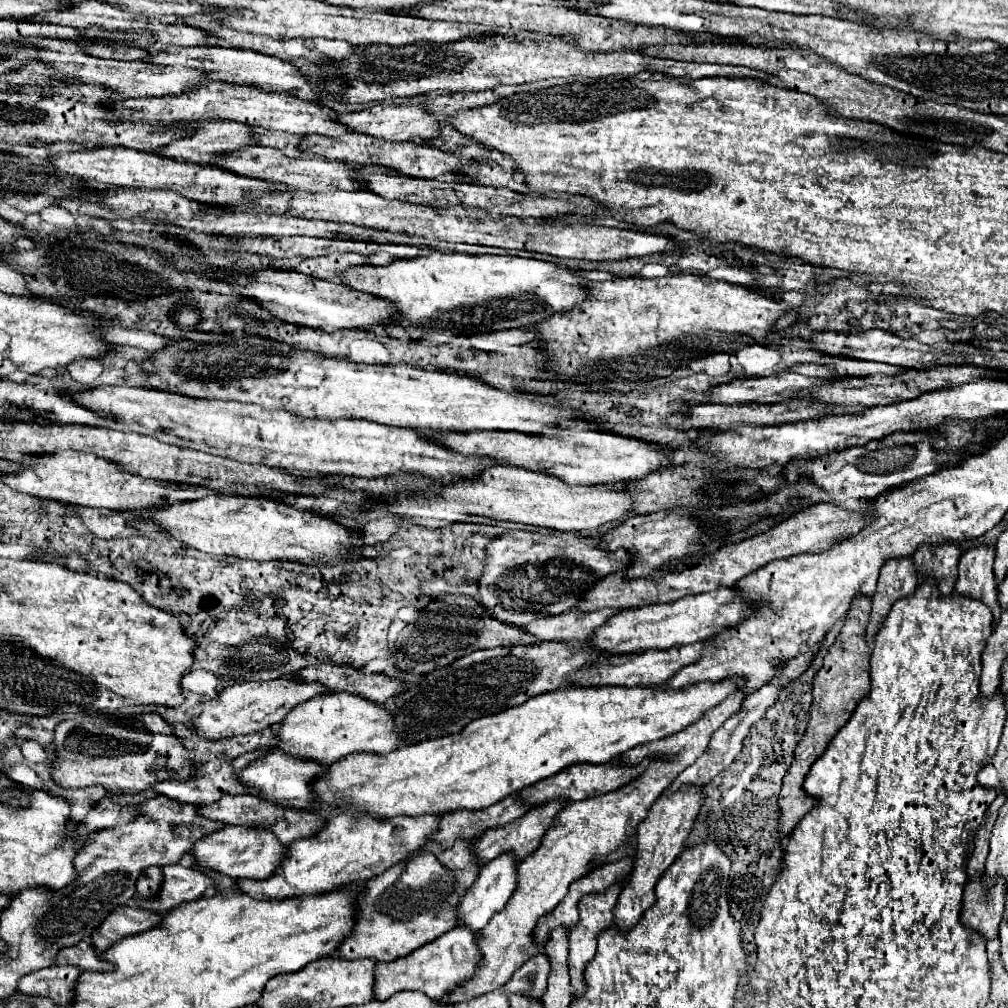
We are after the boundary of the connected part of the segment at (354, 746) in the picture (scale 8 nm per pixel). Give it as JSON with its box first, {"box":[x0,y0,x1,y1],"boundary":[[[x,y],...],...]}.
{"box":[275,692,403,766],"boundary":[[[345,692],[321,694],[295,706],[275,730],[275,736],[275,746],[285,754],[301,760],[313,760],[323,766],[329,766],[335,760],[355,752],[387,754],[403,744],[401,738],[393,734],[393,722],[389,722],[387,710],[373,702],[365,702],[365,698],[357,698]]]}

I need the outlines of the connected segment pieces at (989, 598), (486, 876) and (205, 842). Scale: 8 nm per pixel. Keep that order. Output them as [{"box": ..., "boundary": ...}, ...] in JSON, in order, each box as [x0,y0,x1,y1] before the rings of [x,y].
[{"box":[955,546,999,620],"boundary":[[[975,546],[961,554],[959,560],[959,578],[955,584],[955,592],[985,602],[993,618],[997,620],[999,602],[997,602],[997,582],[993,576],[993,546]]]},{"box":[457,852,519,932],"boundary":[[[505,852],[499,858],[495,858],[495,860],[491,860],[489,864],[483,866],[483,870],[479,872],[473,886],[461,896],[461,900],[457,904],[459,926],[465,926],[473,932],[481,930],[497,910],[503,910],[505,902],[509,900],[509,896],[513,894],[515,884],[517,884],[517,864],[519,862],[513,858],[513,854]]]},{"box":[189,826,285,878],"boundary":[[[223,826],[221,830],[197,840],[189,854],[199,866],[227,874],[231,878],[265,878],[265,874],[273,874],[273,866],[277,866],[277,858],[281,858],[283,848],[285,846],[273,838],[271,830],[253,826]]]}]

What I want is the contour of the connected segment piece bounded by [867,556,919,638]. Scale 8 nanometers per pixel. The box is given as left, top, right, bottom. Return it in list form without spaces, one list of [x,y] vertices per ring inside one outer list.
[[[889,558],[883,566],[881,566],[881,574],[879,574],[879,582],[877,582],[877,590],[871,596],[871,620],[867,626],[867,636],[873,638],[883,620],[887,618],[891,606],[905,596],[911,596],[911,590],[917,588],[917,568],[913,564],[913,558]]]

